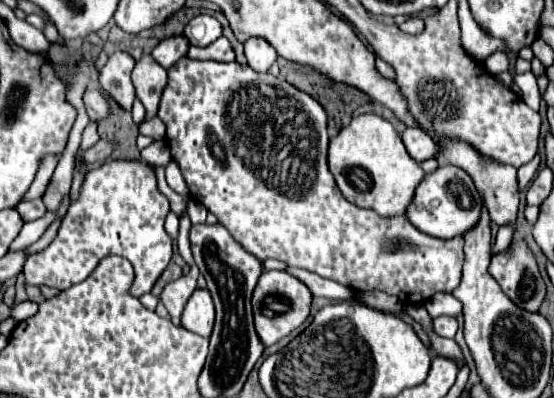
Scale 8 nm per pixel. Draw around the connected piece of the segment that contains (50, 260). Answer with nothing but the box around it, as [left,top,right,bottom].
[24,160,172,298]

